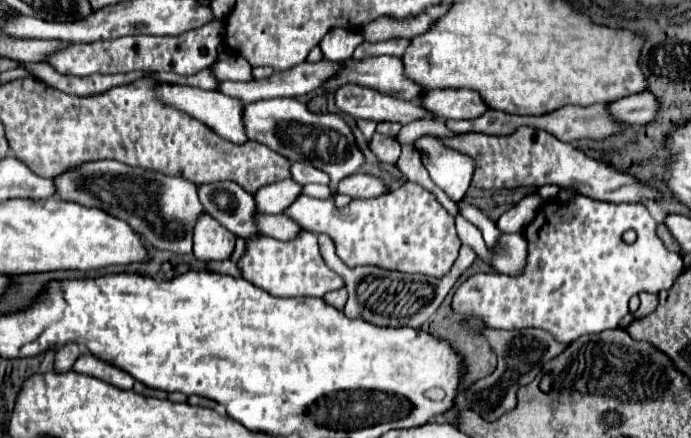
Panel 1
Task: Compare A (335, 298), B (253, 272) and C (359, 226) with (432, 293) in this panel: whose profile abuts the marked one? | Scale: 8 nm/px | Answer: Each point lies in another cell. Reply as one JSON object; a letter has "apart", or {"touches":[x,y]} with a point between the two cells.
{"A":{"touches":[347,297]},"B":{"touches":[326,265]},"C":{"touches":[385,268]}}

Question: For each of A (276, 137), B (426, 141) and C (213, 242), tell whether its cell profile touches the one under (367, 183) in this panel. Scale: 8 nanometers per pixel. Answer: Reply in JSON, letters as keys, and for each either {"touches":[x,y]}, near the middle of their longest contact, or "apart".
{"A":{"touches":[347,176]},"B":"apart","C":"apart"}

